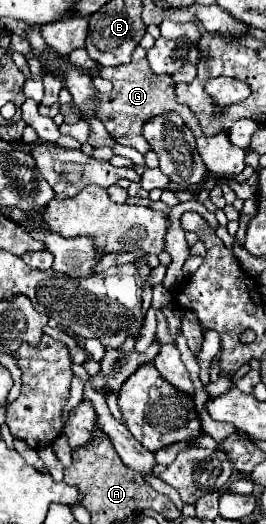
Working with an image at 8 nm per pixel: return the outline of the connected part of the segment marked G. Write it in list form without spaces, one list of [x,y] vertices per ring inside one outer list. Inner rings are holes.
[[[140,45],[134,49],[132,61],[128,65],[102,67],[100,77],[108,79],[112,83],[112,91],[108,95],[96,95],[96,117],[104,123],[106,131],[112,135],[112,139],[116,143],[134,147],[136,151],[146,155],[150,151],[150,147],[148,147],[148,141],[142,137],[142,125],[148,119],[152,119],[156,115],[164,115],[169,111],[175,111],[182,117],[182,121],[194,133],[196,139],[202,135],[200,125],[196,123],[196,117],[192,111],[186,105],[176,101],[174,79],[170,75],[152,73],[152,69],[148,67],[148,61],[146,61],[146,53]]]

